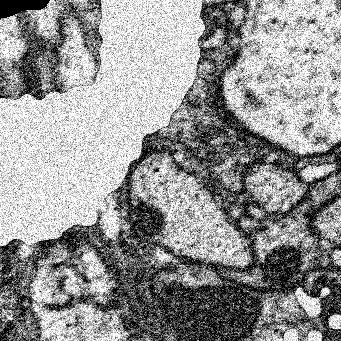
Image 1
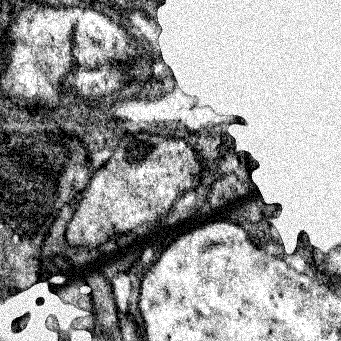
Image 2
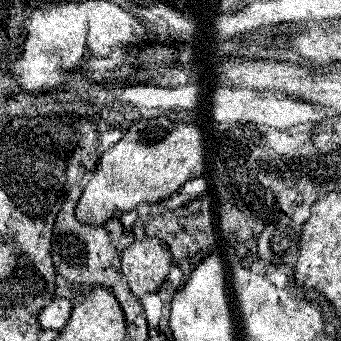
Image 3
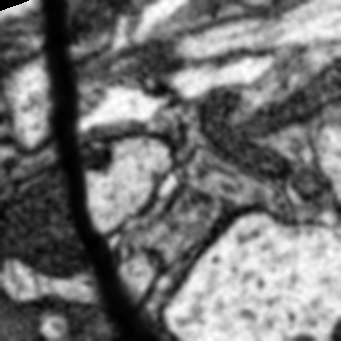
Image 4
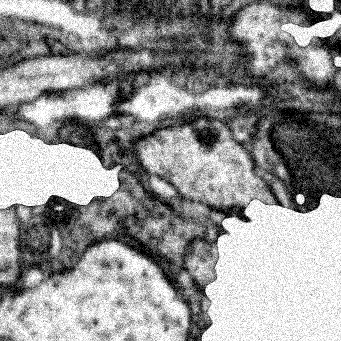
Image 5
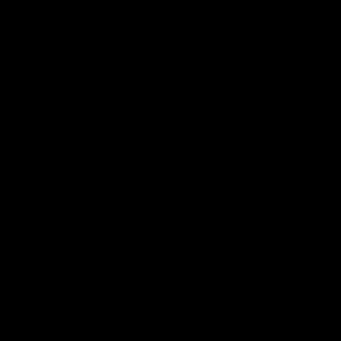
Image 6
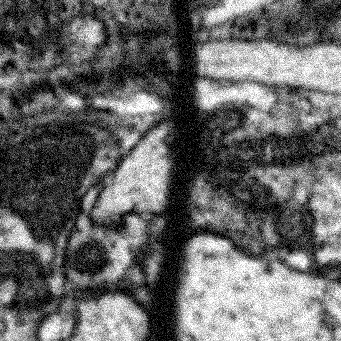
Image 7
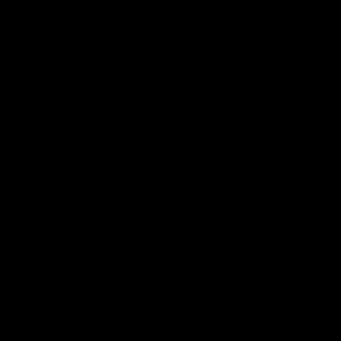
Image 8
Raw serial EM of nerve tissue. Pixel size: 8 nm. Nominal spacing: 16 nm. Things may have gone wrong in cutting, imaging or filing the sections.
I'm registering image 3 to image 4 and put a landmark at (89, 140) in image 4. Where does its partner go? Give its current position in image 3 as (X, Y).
(161, 115)

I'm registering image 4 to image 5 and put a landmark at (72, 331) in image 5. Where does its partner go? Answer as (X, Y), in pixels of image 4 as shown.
(307, 283)

